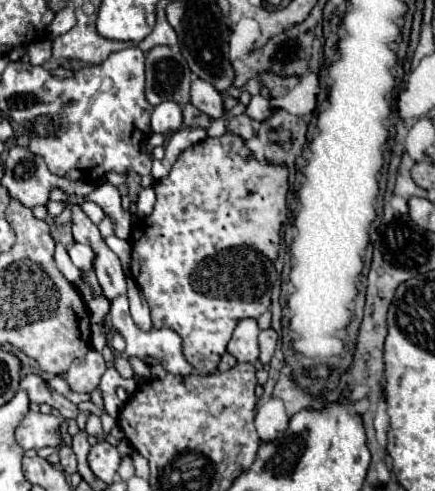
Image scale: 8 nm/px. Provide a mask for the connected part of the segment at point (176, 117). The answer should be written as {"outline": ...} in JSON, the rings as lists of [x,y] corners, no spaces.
{"outline":[[[165,101],[165,103],[157,105],[151,113],[151,131],[169,137],[183,123],[183,113],[181,111],[183,111],[181,105],[177,105],[173,101]]]}

